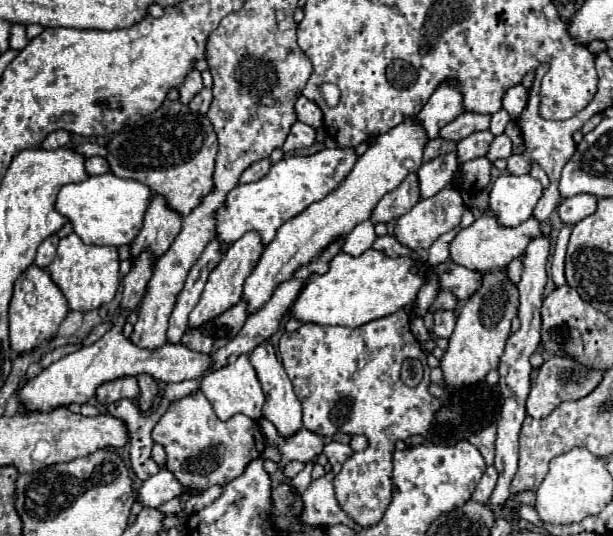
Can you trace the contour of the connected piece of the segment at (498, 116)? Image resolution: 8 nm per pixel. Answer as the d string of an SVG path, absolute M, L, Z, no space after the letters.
M500 109L498 113L494 113L494 115L492 115L492 125L490 125L490 131L492 131L494 135L504 133L504 127L506 127L506 123L508 123L508 121L510 121L508 111L506 111L506 109Z

